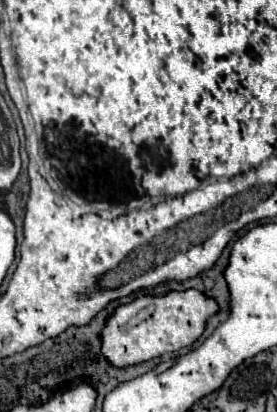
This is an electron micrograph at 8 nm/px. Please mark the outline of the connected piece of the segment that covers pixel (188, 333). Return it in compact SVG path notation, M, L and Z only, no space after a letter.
M174 290L164 296L138 296L128 304L120 304L112 316L104 320L100 332L102 356L116 368L134 366L166 352L192 346L206 330L206 320L218 312L216 298L196 290Z

